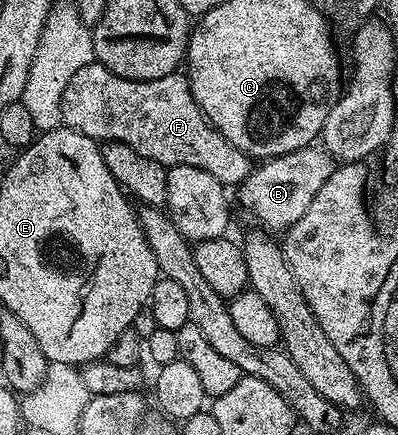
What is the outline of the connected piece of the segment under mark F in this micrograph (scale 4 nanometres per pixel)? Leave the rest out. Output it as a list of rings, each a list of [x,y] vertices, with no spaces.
[[[92,63],[76,70],[72,74],[72,82],[68,82],[68,90],[64,90],[62,99],[63,125],[77,132],[82,132],[88,138],[99,142],[115,140],[124,142],[124,146],[132,146],[136,154],[144,154],[144,158],[152,158],[152,162],[172,166],[196,166],[196,170],[208,170],[216,182],[227,186],[237,186],[250,176],[252,171],[251,157],[247,156],[228,138],[217,132],[190,92],[190,81],[185,75],[175,74],[156,78],[155,80],[129,80],[112,74],[112,70],[103,64]]]

